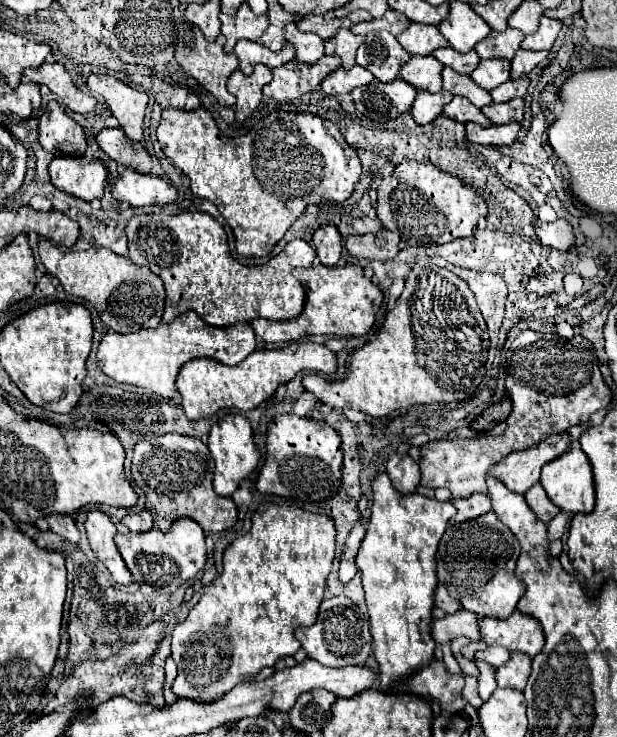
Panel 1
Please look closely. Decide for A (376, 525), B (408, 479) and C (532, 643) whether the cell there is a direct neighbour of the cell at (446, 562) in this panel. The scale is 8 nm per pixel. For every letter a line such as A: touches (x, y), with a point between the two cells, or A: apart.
A: touches (436, 553)
B: apart
C: touches (497, 618)

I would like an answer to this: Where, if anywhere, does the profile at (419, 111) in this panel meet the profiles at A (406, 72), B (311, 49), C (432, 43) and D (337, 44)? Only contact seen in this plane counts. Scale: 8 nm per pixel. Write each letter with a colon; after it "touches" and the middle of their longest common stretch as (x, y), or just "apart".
A: touches (430, 91)
B: apart
C: apart
D: apart

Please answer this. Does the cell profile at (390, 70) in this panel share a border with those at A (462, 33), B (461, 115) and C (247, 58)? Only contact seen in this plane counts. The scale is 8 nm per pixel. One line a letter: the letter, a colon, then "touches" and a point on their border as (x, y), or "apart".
A: apart
B: apart
C: apart

